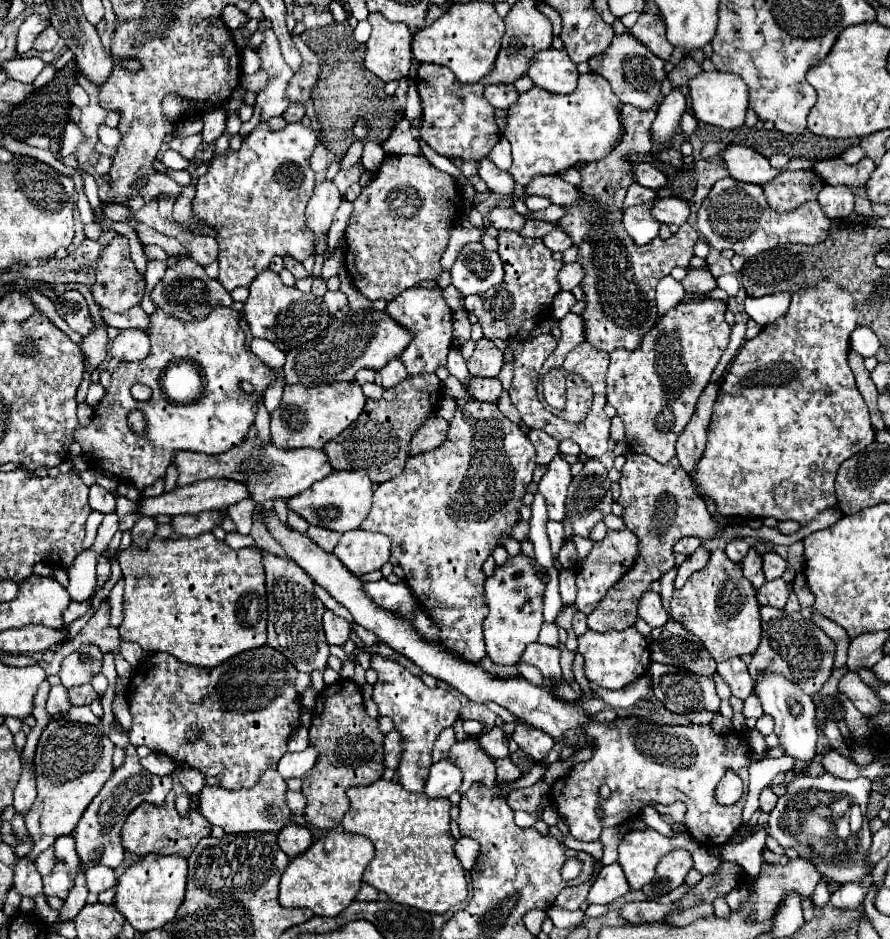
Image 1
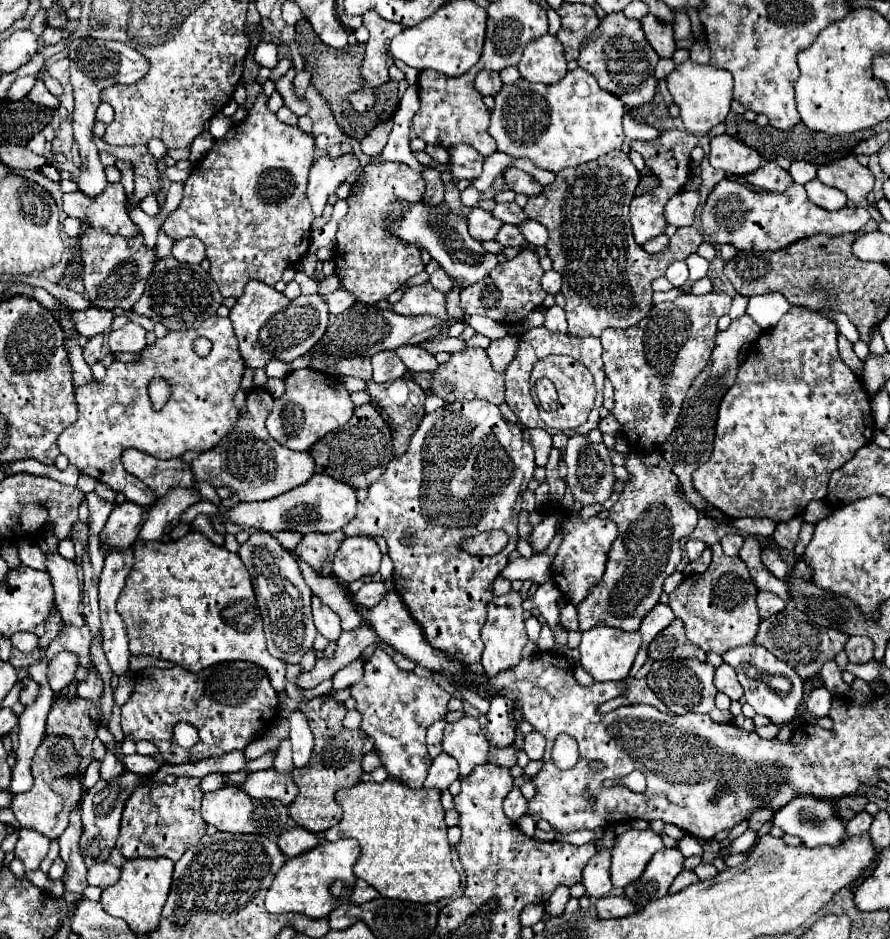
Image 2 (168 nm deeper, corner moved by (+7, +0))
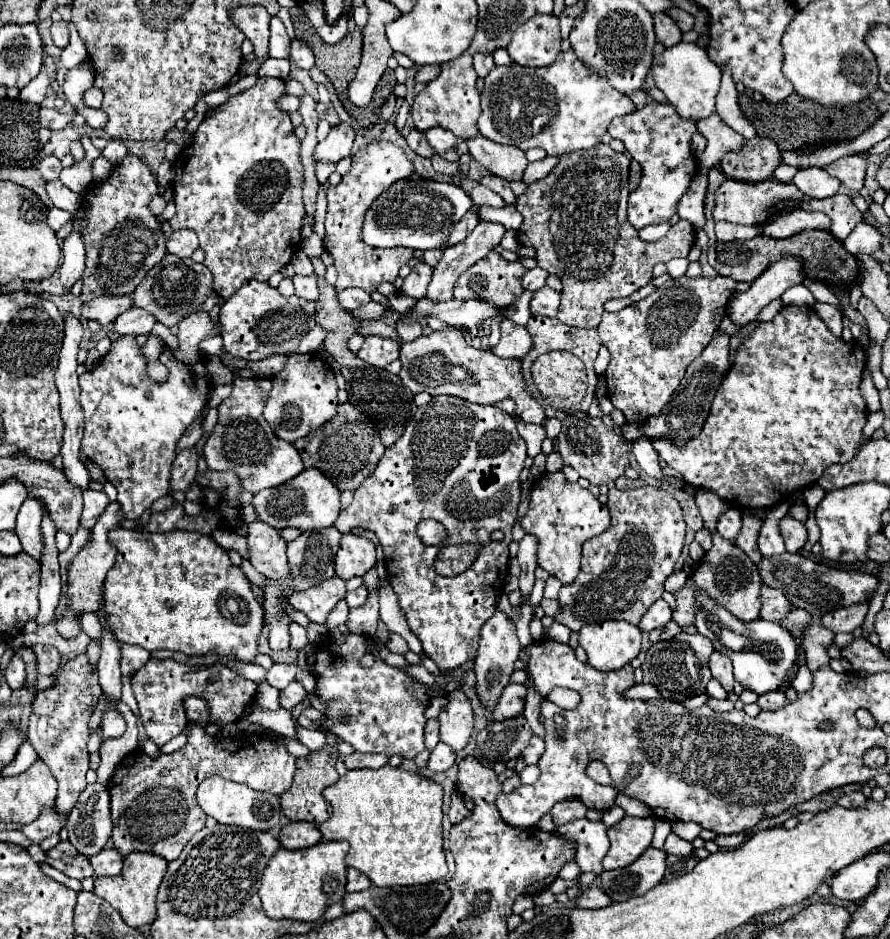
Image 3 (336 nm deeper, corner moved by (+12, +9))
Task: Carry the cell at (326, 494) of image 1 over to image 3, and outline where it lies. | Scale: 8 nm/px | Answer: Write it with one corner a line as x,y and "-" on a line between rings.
309,468
277,488
267,488
263,492
257,492
253,498
253,508
261,522
275,526
277,530
295,526
305,532
305,530
319,530
335,524
341,510
339,496
341,496
339,488
333,486
333,482
325,474
321,474
315,468

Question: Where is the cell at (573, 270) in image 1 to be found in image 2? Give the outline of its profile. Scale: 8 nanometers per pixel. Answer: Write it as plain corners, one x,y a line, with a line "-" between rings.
546,271
544,277
542,277
542,287
546,293
558,293
560,291
560,285
562,285
562,277
556,273
556,271

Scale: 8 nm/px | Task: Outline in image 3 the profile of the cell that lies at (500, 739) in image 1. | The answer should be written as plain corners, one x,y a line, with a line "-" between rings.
509,684
495,704
493,720
503,722
507,718
519,716
523,712
523,704
525,704
525,686
523,684

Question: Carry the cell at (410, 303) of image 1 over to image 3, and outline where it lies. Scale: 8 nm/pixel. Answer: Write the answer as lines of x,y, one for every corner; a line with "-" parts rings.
425,262
417,264
411,274
403,280
403,288
401,288
401,294
405,296
411,296
411,298
425,298
427,294
427,286
431,282
431,274
433,274
433,268
427,266

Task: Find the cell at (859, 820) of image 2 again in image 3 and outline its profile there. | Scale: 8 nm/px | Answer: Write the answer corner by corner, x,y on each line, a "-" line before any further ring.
851,792
843,796
837,804
843,808
863,808
867,804
867,796
863,796
863,792

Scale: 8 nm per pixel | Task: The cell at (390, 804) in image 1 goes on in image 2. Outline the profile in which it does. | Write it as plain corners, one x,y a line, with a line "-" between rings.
392,777
384,783
360,781
350,789
340,789
336,803
342,805
344,817
324,837
328,841
352,837
360,843
362,853
354,865
354,875
370,883
382,897
436,903
458,891
460,877
450,859
440,789
412,789

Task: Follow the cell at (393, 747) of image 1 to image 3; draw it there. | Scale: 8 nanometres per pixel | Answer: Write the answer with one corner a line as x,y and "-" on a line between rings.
353,752
345,756
345,766
349,770
353,768
381,768
387,764
385,754
363,754
363,752

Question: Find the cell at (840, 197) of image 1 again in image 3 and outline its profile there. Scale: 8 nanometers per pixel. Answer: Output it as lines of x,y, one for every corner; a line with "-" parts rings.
805,168
799,170
793,178
793,184
811,198
829,198
839,192
841,182
829,176
823,168

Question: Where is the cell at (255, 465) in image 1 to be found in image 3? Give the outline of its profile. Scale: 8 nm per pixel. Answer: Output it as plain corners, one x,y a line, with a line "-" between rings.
235,378
233,392
219,406
217,426
205,442
203,456
209,470
231,470
237,474
243,490
257,494
265,488
275,488
303,472
303,462
293,444
275,438
271,426
263,418
273,382
269,378

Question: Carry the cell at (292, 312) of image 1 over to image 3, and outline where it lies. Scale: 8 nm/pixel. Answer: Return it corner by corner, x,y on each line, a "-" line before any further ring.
247,280
235,296
225,300
221,306
219,322
223,324
221,338
223,348
235,358
243,360
263,360
271,354
289,354
299,346
303,336
315,328
315,302
291,296
285,298
277,288
267,282

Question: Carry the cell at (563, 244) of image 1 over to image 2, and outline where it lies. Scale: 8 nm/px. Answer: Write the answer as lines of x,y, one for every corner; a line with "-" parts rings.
524,221
520,223
520,231
524,235
524,239
532,245
546,245
548,241
548,231
544,225
536,223
536,221

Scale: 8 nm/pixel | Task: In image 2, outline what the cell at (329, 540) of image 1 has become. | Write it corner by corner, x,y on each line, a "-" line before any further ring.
308,533
296,547
296,555
300,561
308,563
316,575
328,577
332,575
332,559
344,541
344,533

